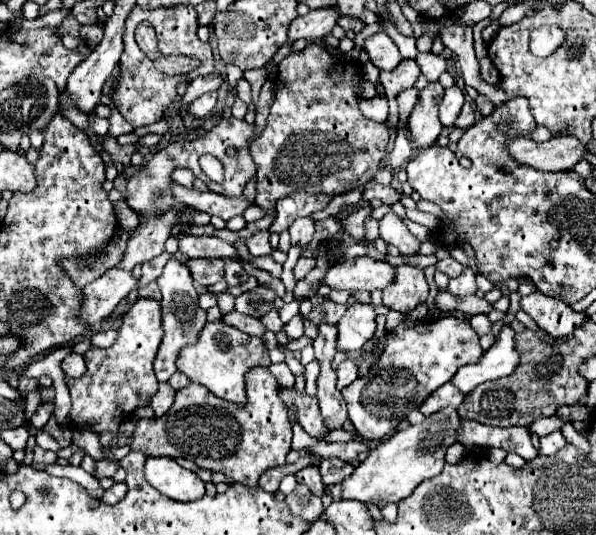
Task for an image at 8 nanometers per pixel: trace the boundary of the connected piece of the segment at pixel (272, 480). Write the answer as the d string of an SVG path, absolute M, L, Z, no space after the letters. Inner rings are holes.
M305 456L297 460L293 464L285 464L277 467L277 469L269 469L261 475L258 481L258 486L269 493L277 493L279 491L279 481L283 475L295 473L307 466L319 466L321 460L312 460L309 456Z

